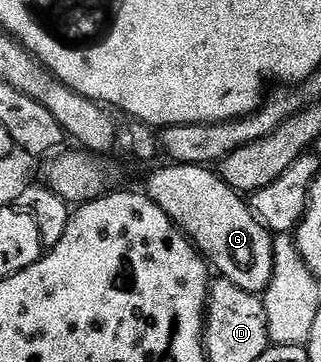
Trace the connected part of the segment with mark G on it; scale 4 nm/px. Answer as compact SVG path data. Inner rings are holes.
M166 164L147 180L144 190L221 277L244 292L265 295L274 271L274 238L250 211L249 201L233 190L221 173L208 166Z

